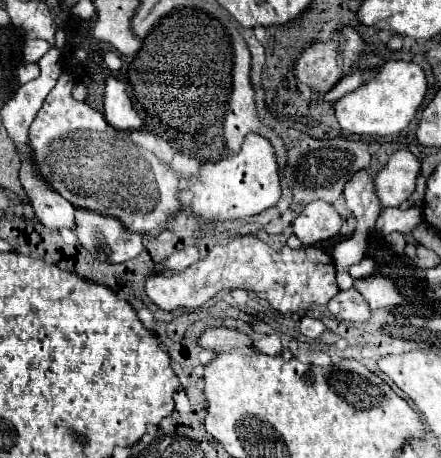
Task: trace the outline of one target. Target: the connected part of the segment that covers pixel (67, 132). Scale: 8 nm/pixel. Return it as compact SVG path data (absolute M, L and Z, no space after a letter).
M61 73L57 85L47 95L41 111L37 113L33 125L29 127L29 149L33 153L33 161L37 163L37 173L47 181L47 185L61 193L73 207L89 209L107 217L117 217L129 227L131 233L151 233L159 235L167 229L169 221L181 211L181 175L177 175L169 165L165 164L165 151L174 151L171 145L161 138L161 159L143 147L135 145L127 131L117 131L111 127L101 113L91 109L85 101L77 101L71 97L73 79L69 73Z

